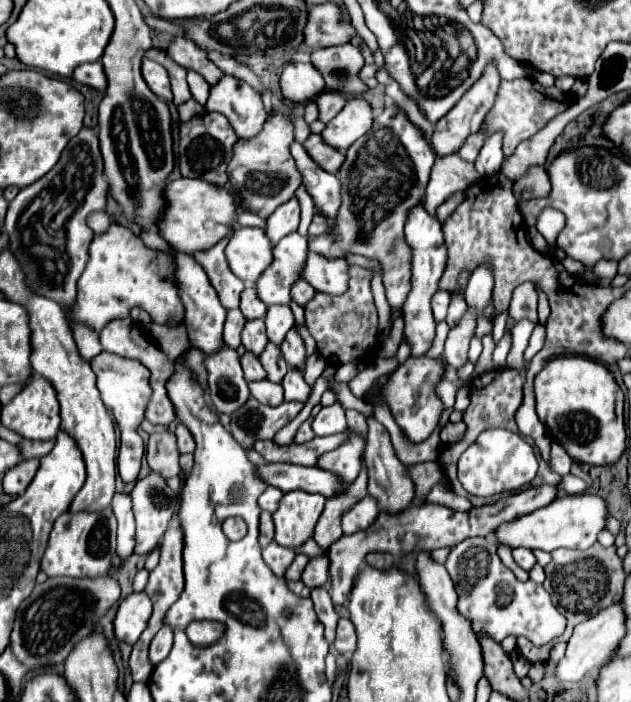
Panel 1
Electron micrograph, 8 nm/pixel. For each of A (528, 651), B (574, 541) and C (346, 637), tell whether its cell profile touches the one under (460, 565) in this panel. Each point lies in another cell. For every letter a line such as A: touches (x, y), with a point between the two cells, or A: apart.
A: touches (533, 643)
B: touches (494, 540)
C: apart

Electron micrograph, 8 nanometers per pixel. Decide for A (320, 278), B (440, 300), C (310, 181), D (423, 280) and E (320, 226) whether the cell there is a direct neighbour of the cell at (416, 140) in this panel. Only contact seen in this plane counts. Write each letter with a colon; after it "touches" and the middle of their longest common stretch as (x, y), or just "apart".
A: touches (325, 257)
B: apart
C: touches (340, 195)
D: touches (410, 251)
E: touches (320, 234)

